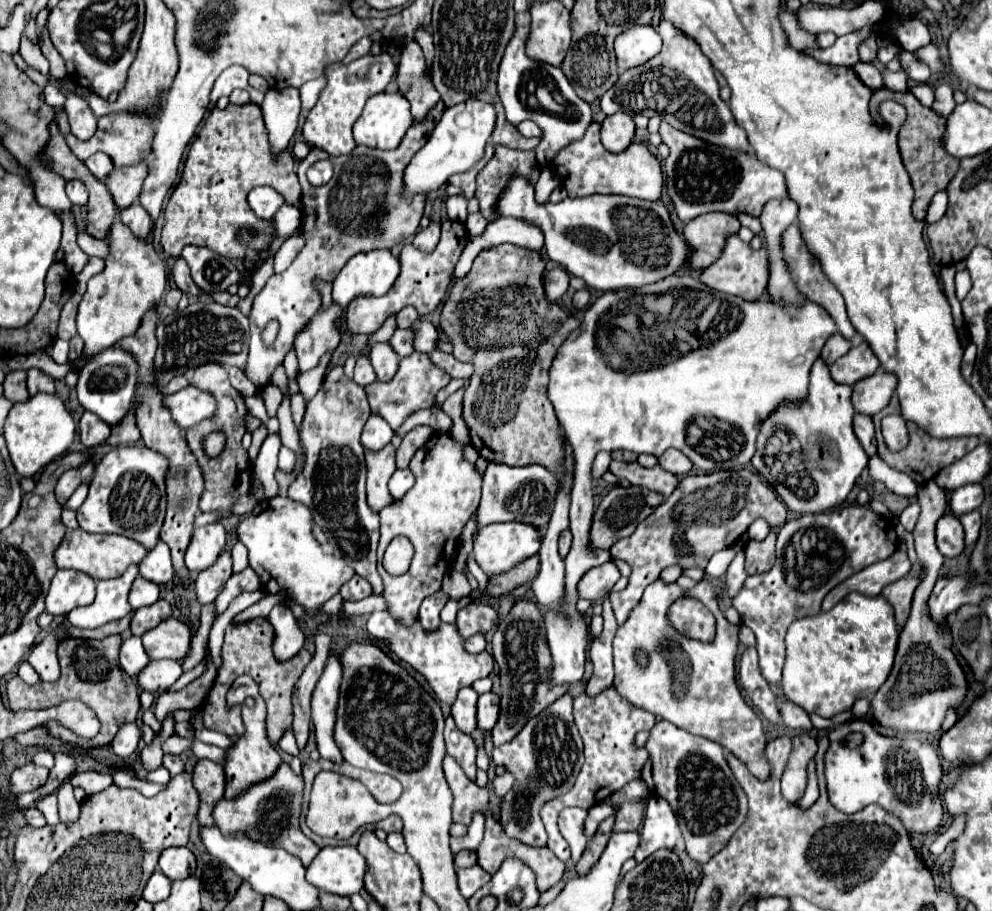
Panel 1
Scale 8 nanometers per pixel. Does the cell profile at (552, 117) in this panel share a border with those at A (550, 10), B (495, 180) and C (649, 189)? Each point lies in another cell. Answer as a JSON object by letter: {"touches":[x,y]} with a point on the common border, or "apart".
{"A":{"touches":[534,58]},"B":{"touches":[536,159]},"C":{"touches":[572,142]}}

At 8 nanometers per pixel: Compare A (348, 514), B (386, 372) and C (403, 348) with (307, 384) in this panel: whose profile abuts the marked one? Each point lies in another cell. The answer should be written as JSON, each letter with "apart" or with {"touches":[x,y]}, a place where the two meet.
{"A":{"touches":[319,387]},"B":"apart","C":"apart"}

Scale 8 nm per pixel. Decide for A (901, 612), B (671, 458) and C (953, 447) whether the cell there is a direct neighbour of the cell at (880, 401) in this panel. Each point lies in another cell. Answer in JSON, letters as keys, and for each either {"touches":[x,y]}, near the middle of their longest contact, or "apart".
{"A":"apart","B":"apart","C":{"touches":[883,407]}}

